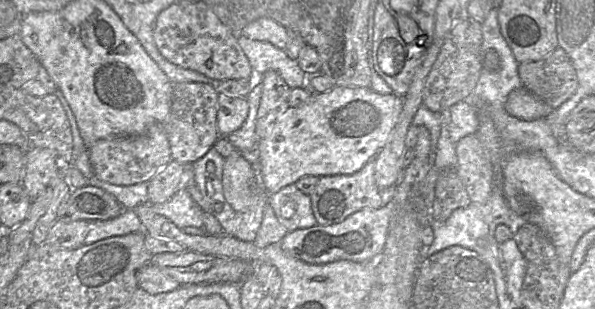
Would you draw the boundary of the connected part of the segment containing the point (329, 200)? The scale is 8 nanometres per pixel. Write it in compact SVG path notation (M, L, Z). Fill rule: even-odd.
M369 160L352 174L335 174L318 177L309 194L311 210L319 225L339 223L354 212L364 208L377 209L382 206L379 189L374 181L374 160Z

